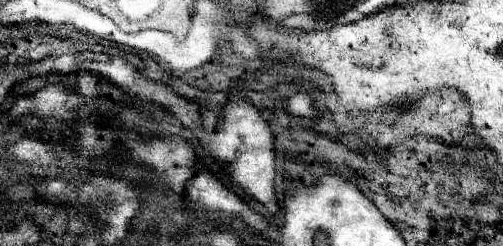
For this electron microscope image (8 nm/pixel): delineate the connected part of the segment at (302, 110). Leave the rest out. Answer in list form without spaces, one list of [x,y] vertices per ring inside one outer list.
[[[303,92],[295,94],[293,98],[289,98],[289,100],[287,100],[287,108],[289,108],[291,114],[295,114],[295,116],[303,116],[303,118],[313,118],[313,116],[317,114],[317,110],[311,106],[309,96],[303,94]]]

